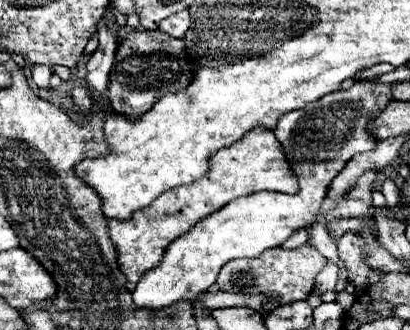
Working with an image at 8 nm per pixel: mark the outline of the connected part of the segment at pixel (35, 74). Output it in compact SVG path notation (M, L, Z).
M34 65L31 68L31 79L33 79L33 83L37 85L37 87L41 87L41 89L47 89L49 87L49 77L51 77L51 69L49 69L49 65Z

